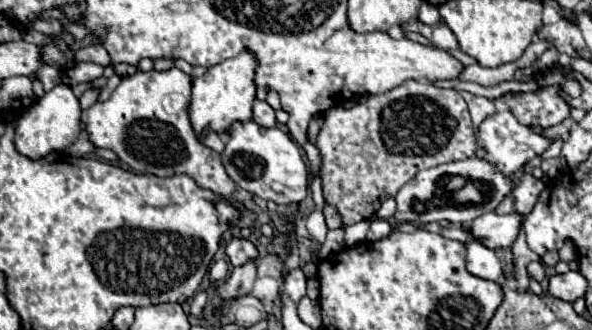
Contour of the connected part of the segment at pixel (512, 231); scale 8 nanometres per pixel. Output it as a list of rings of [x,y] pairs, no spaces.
[[[482,214],[478,216],[470,226],[468,234],[478,240],[480,244],[488,246],[490,250],[500,250],[500,248],[510,248],[512,242],[518,236],[518,230],[522,226],[522,216],[518,214]]]

